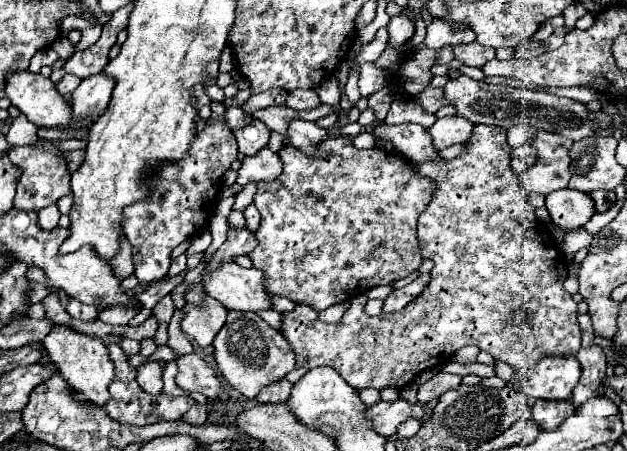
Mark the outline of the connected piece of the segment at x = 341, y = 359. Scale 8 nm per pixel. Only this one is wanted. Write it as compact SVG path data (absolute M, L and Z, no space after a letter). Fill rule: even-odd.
M477 124L467 144L469 150L455 160L445 160L441 164L417 164L421 176L437 182L437 192L433 194L427 210L419 216L417 226L423 256L435 264L427 288L411 304L407 304L403 312L381 312L379 316L367 316L363 312L367 296L361 294L351 300L351 306L339 324L321 322L317 318L317 310L307 304L297 304L293 312L283 314L283 336L289 340L295 352L297 366L331 366L355 390L381 390L385 386L403 388L411 384L425 368L447 362L453 352L463 346L477 346L489 352L495 360L511 364L519 370L531 368L545 356L575 356L575 352L581 348L581 328L577 324L577 302L563 288L567 268L549 230L537 220L535 208L521 192L519 176L513 172L509 162L511 146L505 140L505 130ZM521 308L537 312L531 324L505 324L505 314Z

